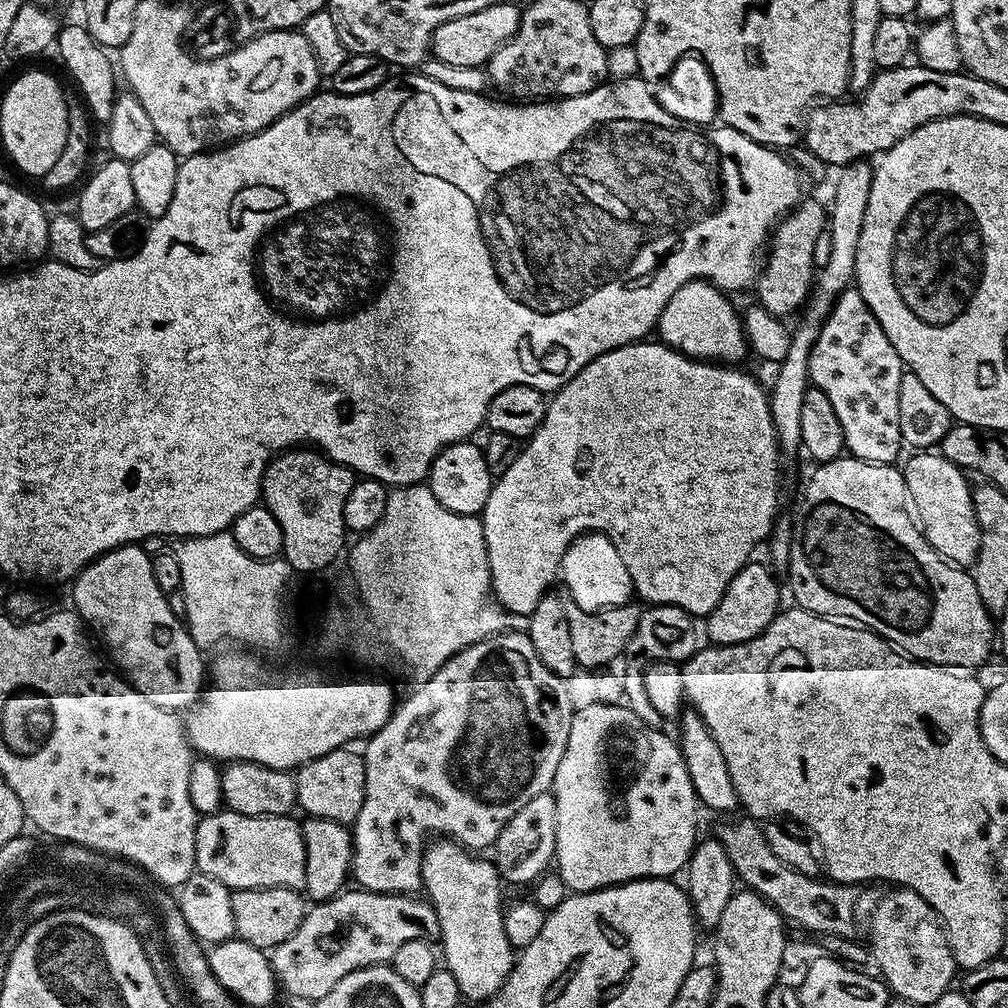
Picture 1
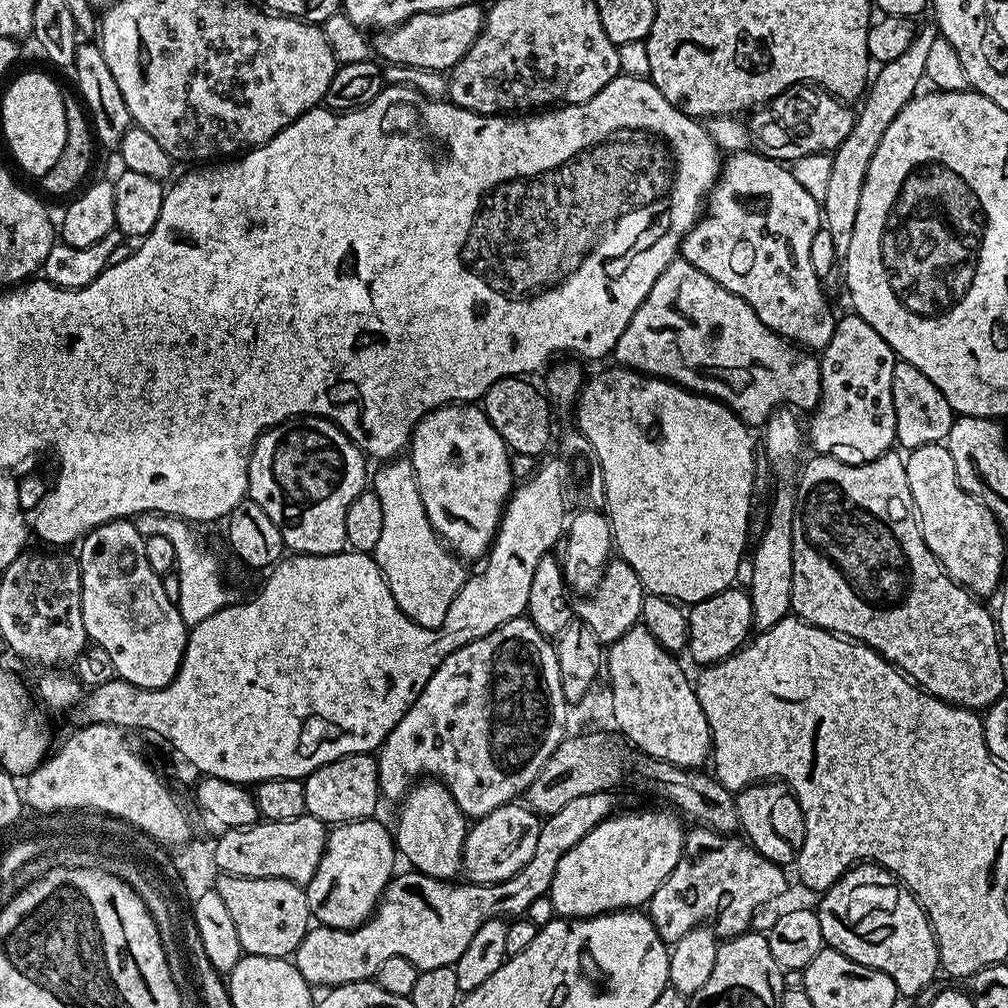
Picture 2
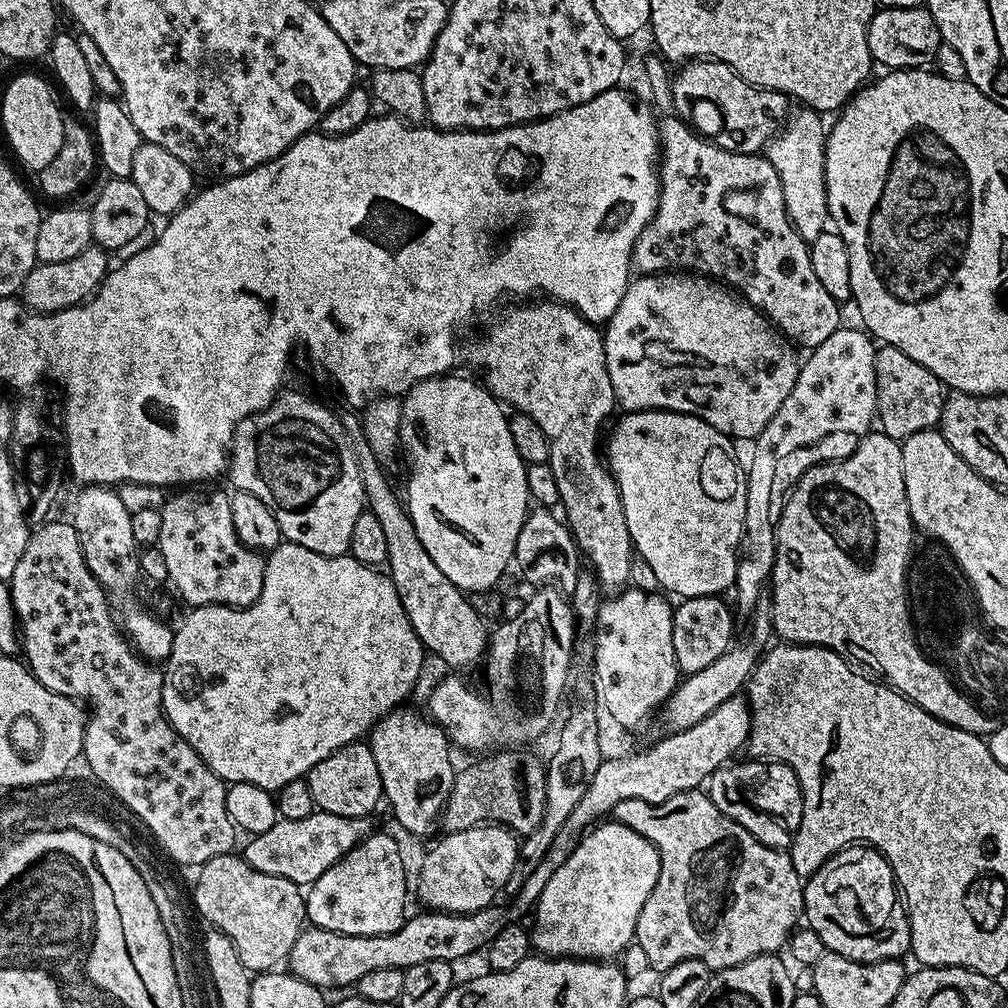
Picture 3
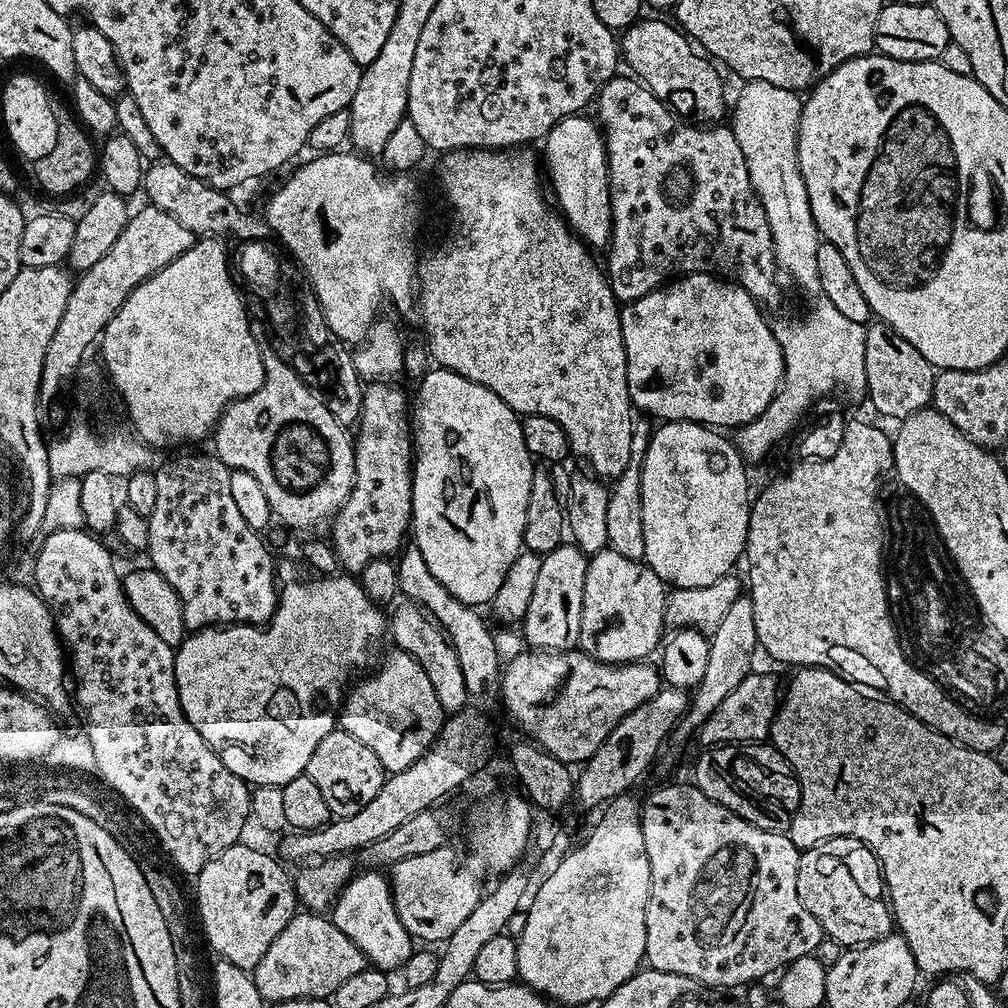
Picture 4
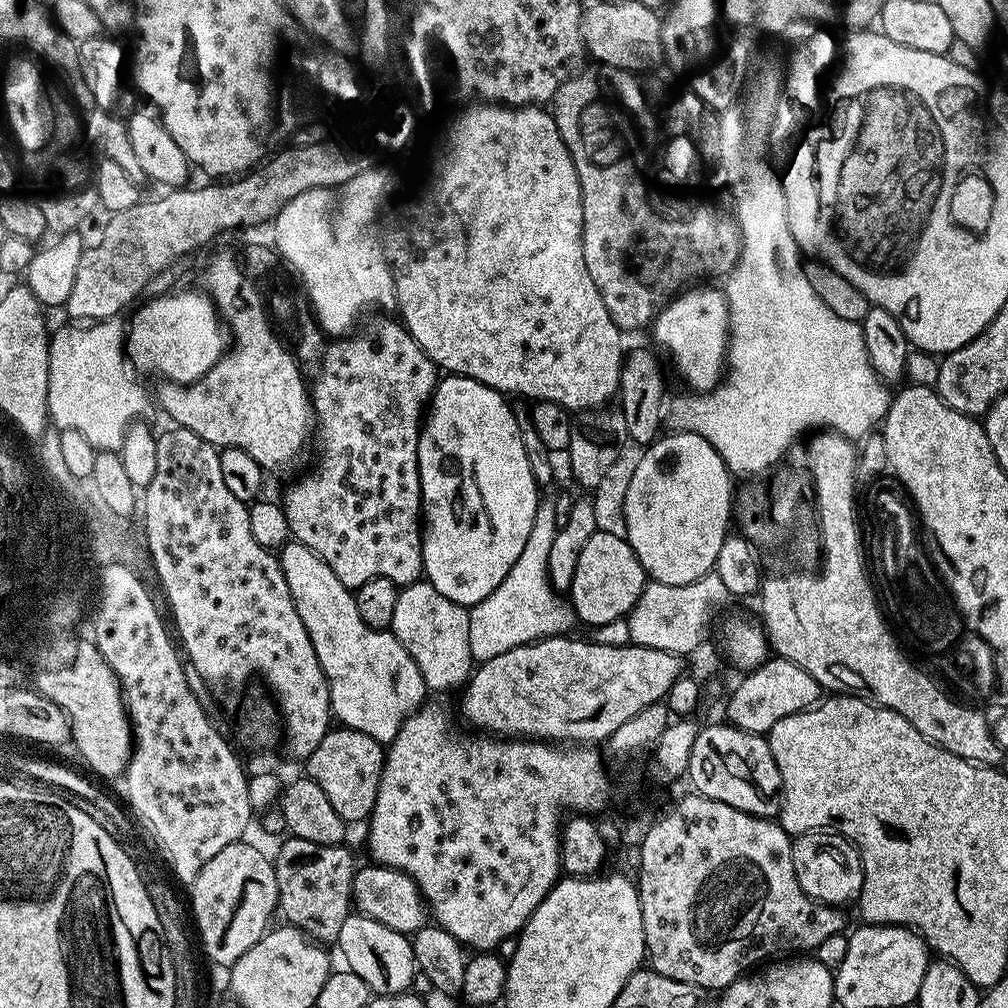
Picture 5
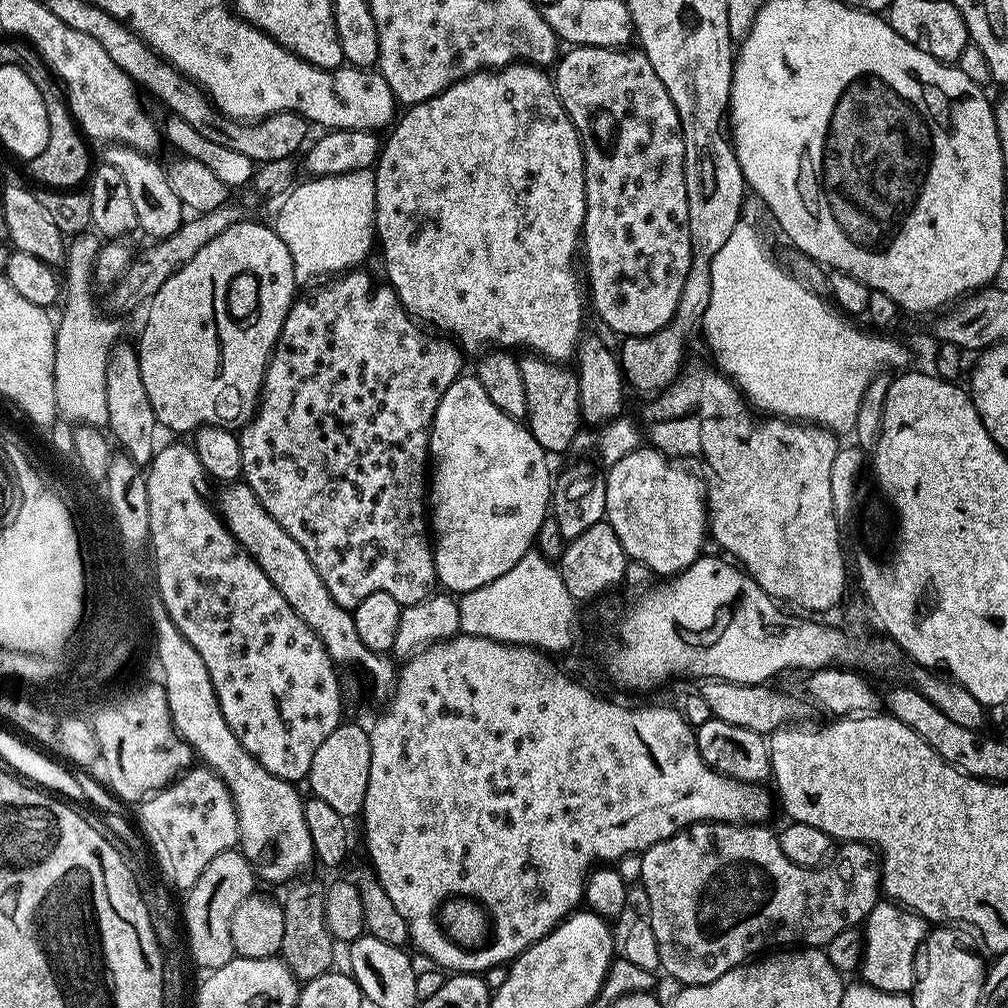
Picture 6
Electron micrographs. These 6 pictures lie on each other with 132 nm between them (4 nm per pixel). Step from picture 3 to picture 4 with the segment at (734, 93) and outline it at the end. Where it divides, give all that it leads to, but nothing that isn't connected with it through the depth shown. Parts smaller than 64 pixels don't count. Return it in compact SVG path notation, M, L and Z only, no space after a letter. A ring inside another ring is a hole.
M637 19L636 23L623 29L619 37L618 47L623 63L628 63L640 83L651 90L671 112L676 113L677 117L691 118L696 122L723 121L720 120L724 116L724 84L720 81L721 69L707 55L697 51L690 43L689 37L675 23L644 19Z

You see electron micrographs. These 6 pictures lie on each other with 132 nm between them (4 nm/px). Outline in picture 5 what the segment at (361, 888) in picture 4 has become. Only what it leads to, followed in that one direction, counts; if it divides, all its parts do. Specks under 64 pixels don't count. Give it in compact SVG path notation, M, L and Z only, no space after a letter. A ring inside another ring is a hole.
M350 914L346 922L342 922L336 944L348 963L345 964L347 971L358 974L358 978L362 978L362 982L366 982L376 996L399 996L401 992L411 989L418 969L412 941L405 933L390 930L390 926L382 926L382 922L369 916Z

